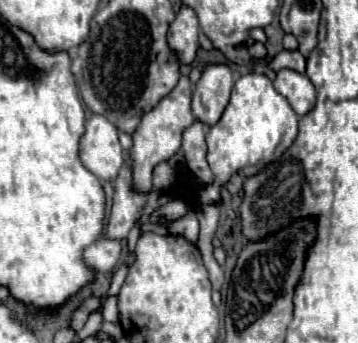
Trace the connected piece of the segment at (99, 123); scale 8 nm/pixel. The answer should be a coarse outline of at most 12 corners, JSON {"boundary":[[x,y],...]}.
{"boundary":[[100,114],[86,120],[82,164],[114,180],[124,164],[118,130]]}

